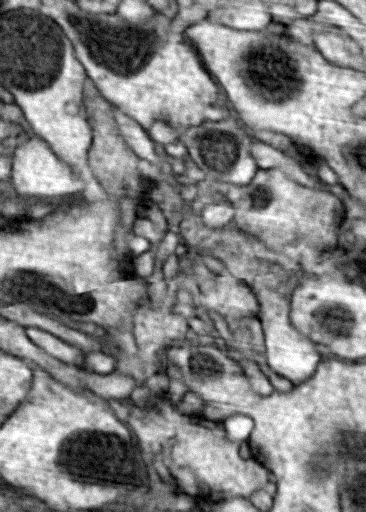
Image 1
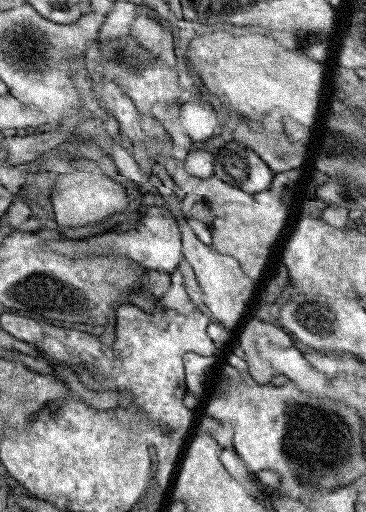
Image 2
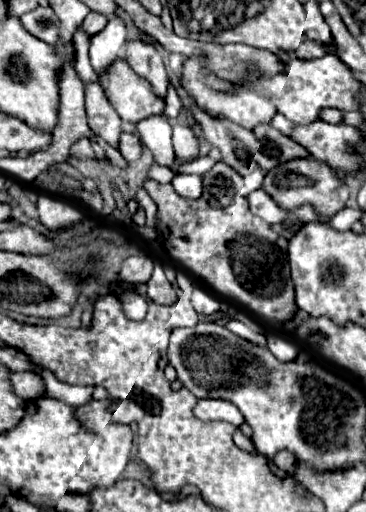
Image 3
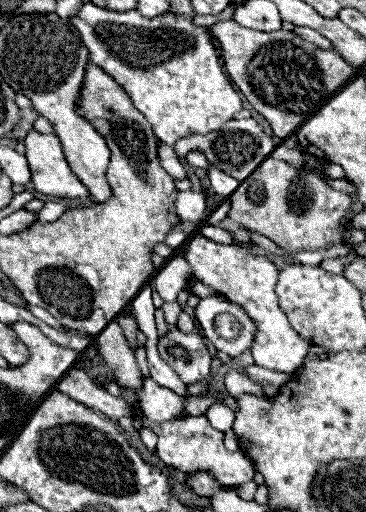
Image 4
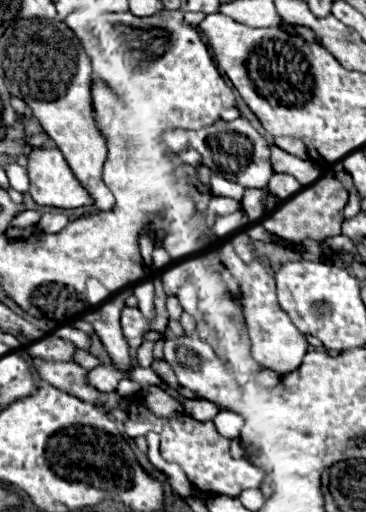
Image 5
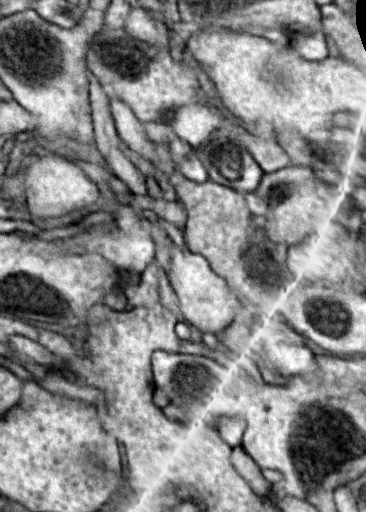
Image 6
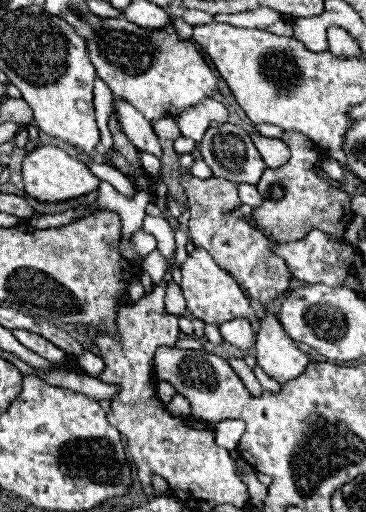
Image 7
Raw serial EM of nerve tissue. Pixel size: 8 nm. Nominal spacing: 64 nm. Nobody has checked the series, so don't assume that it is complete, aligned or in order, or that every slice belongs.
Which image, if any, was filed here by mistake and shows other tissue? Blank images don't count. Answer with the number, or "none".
none

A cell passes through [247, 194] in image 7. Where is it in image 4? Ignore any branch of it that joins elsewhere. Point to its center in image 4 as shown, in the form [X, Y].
[223, 184]

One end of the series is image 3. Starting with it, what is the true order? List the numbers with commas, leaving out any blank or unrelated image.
3, 2, 6, 7, 1, 5, 4

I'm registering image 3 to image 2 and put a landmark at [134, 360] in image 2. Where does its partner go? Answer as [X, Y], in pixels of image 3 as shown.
[109, 352]

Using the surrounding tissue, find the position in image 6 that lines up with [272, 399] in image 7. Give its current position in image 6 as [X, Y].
[275, 394]

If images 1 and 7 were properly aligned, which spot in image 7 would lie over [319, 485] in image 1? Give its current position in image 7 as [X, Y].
[310, 487]

